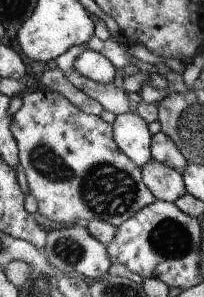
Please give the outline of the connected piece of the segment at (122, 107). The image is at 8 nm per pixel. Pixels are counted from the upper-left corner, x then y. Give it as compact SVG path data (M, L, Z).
M70 69L66 75L76 89L95 99L104 110L111 111L117 116L118 114L126 113L130 109L128 95L121 84L102 85L74 69Z

